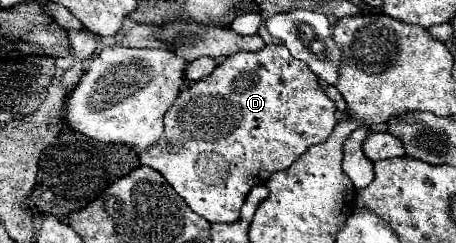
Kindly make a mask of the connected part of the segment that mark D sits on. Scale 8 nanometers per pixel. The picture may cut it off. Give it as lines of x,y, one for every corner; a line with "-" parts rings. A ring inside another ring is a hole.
266,45
254,53
234,53
206,79
190,85
164,117
164,135
156,145
140,153
140,163
156,169
186,201
186,205
210,223
234,223
252,187
264,185
272,173
288,169
308,147
324,143
336,125
334,101
320,87
308,65
294,59
284,45

